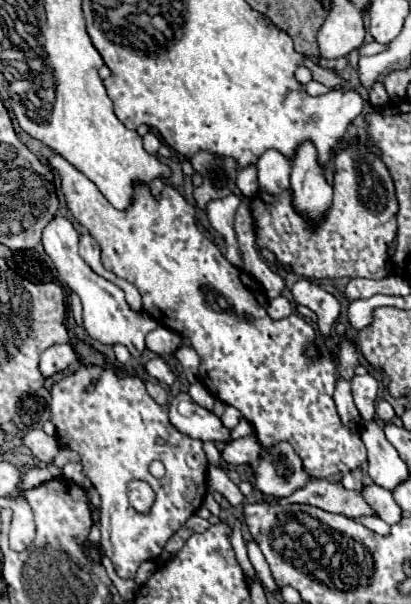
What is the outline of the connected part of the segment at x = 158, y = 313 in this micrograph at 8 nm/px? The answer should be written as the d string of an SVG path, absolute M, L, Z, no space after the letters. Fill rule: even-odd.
M47 151L47 161L53 171L61 177L61 191L65 195L65 203L73 217L91 233L91 237L101 247L101 263L107 271L117 277L133 283L143 297L143 311L151 315L159 325L173 329L181 337L191 341L191 347L197 351L201 367L197 379L209 389L213 397L223 401L225 405L237 407L243 417L253 425L257 441L263 447L271 447L279 441L291 443L295 453L303 461L303 469L313 479L327 479L337 473L349 473L367 461L367 451L363 441L359 439L359 431L349 431L341 425L333 391L337 377L353 379L355 367L359 363L355 345L349 341L339 343L337 363L327 355L319 355L315 363L311 363L303 355L303 343L311 343L315 331L307 325L297 313L289 315L281 321L271 321L267 315L267 299L263 297L263 287L251 279L249 273L231 265L221 251L209 241L195 225L195 207L173 187L165 185L159 197L153 197L147 183L133 185L133 201L127 209L115 209L103 193L97 189L93 181L89 181L81 171L77 171L71 163L67 163L61 155Z

